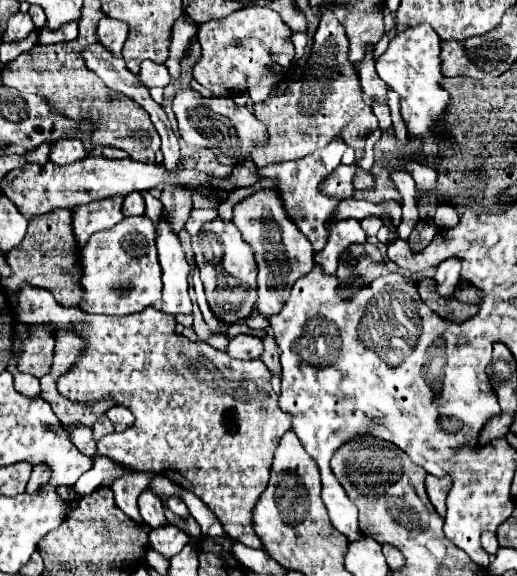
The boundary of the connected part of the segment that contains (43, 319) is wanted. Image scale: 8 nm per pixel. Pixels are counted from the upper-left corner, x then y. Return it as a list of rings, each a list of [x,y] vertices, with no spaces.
[[[23,285],[19,289],[19,303],[17,303],[17,319],[21,323],[27,323],[27,325],[47,325],[51,329],[69,329],[73,333],[77,333],[77,337],[81,337],[83,341],[83,349],[81,349],[81,355],[79,355],[79,361],[75,361],[75,365],[71,365],[71,369],[67,373],[63,373],[63,377],[59,377],[57,381],[57,389],[63,397],[67,397],[69,401],[75,401],[75,403],[81,403],[81,405],[93,405],[95,401],[99,399],[113,399],[115,405],[121,405],[125,409],[129,409],[135,417],[135,423],[125,429],[123,433],[113,433],[113,435],[105,435],[99,443],[97,443],[97,453],[101,455],[107,455],[109,459],[125,465],[125,467],[131,467],[131,469],[139,469],[139,471],[153,471],[153,473],[163,473],[165,477],[169,477],[173,483],[185,487],[187,491],[195,493],[215,515],[217,519],[221,521],[225,533],[237,541],[241,541],[243,545],[249,545],[253,549],[259,549],[263,547],[261,545],[261,539],[255,535],[253,531],[253,523],[251,523],[251,509],[255,507],[259,495],[263,493],[263,489],[267,487],[267,481],[269,481],[269,469],[271,469],[271,461],[273,461],[273,451],[281,439],[281,435],[291,429],[291,413],[283,413],[283,409],[279,409],[277,405],[277,395],[273,393],[271,389],[271,371],[265,367],[265,363],[261,359],[251,359],[251,361],[239,361],[239,359],[233,359],[227,355],[227,351],[219,351],[211,345],[207,345],[205,341],[191,341],[183,335],[179,335],[175,331],[175,317],[171,315],[163,315],[161,311],[153,309],[153,307],[147,307],[139,313],[131,313],[127,317],[107,317],[107,315],[91,315],[91,313],[85,313],[81,311],[79,307],[61,307],[55,297],[51,295],[51,291],[47,289],[39,289],[39,287],[33,287],[33,285]]]

